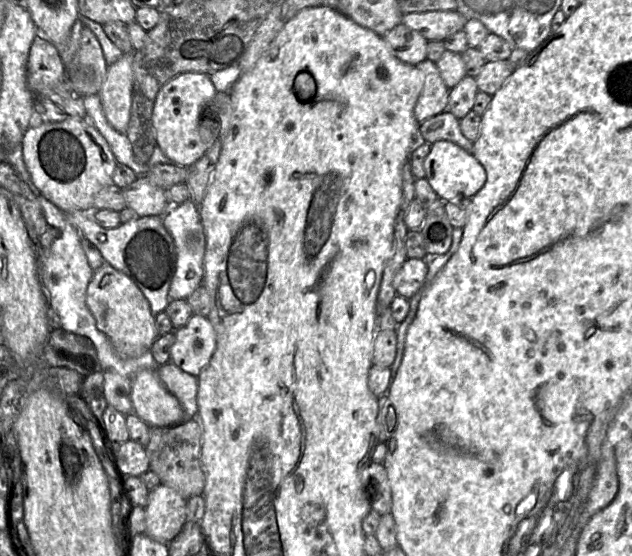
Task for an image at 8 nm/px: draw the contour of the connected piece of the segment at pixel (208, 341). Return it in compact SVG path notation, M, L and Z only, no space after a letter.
M193 313L186 325L175 330L175 337L170 362L198 377L209 363L216 348L216 333L213 325L207 316Z

